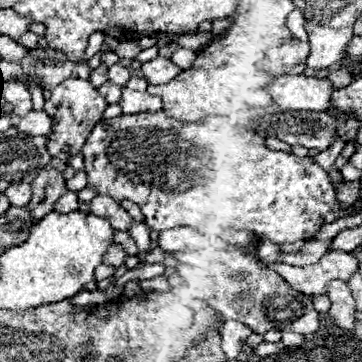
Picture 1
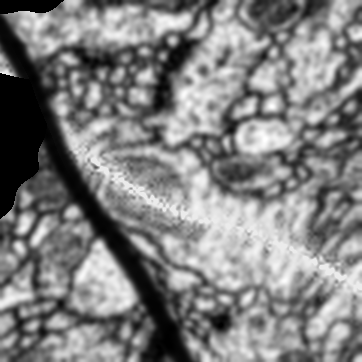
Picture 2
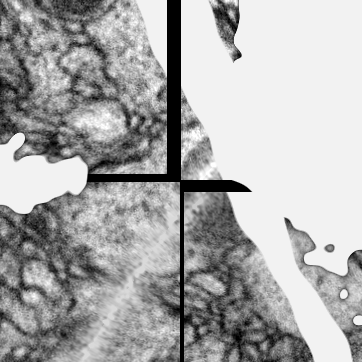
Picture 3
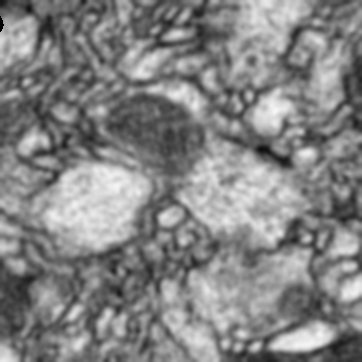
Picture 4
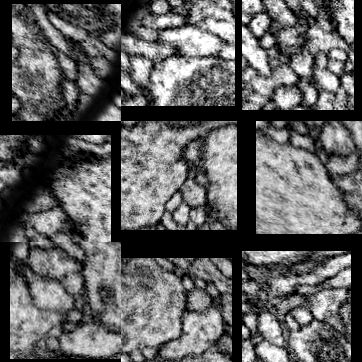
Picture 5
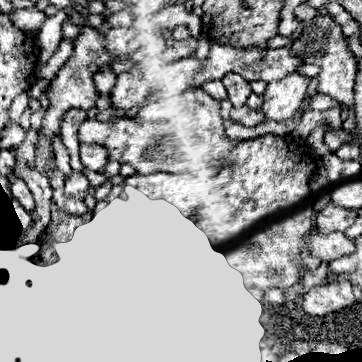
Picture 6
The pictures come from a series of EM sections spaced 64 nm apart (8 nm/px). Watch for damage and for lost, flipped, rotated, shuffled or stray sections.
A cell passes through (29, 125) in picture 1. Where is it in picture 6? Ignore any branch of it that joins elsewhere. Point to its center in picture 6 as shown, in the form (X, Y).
(94, 157)

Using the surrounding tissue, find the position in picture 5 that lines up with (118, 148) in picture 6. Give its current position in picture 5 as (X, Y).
(258, 90)

